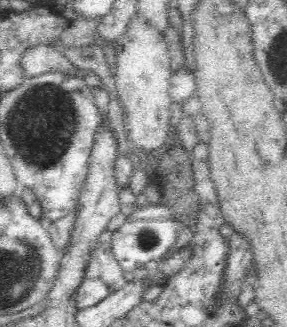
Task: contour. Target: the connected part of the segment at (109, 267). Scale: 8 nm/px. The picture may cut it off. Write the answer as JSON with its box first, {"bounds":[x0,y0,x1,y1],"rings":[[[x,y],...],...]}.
{"bounds":[94,230,127,290],"rings":[[[106,230],[99,239],[98,247],[95,249],[94,256],[99,264],[99,278],[105,281],[107,287],[111,290],[123,289],[127,284],[124,277],[124,272],[120,267],[119,261],[112,253],[112,235],[109,230]]]}

